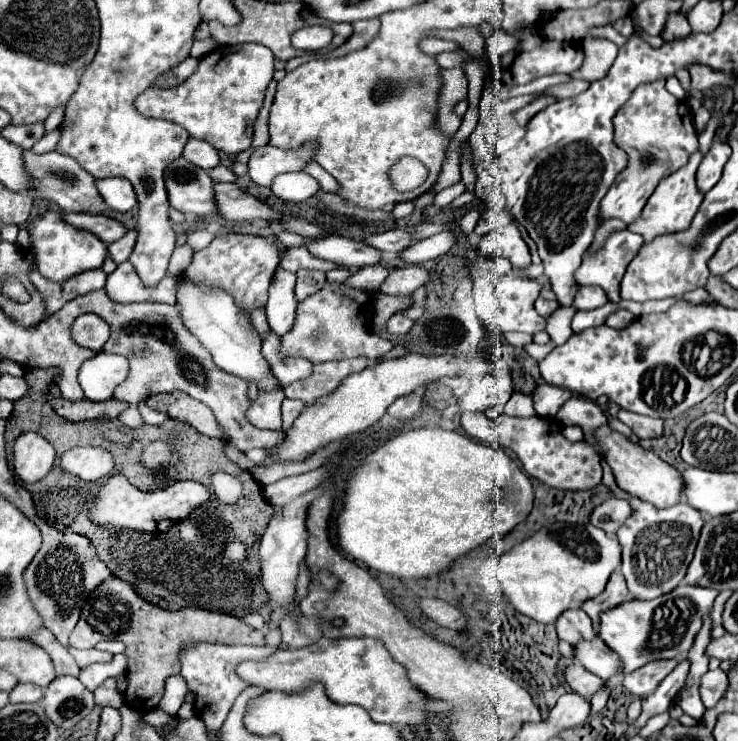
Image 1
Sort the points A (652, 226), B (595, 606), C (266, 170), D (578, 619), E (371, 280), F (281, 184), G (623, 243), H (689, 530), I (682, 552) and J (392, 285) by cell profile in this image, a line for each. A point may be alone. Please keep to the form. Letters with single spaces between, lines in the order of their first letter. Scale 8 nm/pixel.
A
B
C
D
E
F
G
H I
J

